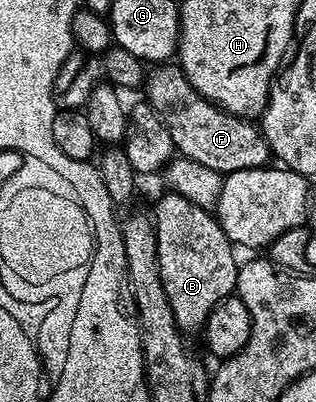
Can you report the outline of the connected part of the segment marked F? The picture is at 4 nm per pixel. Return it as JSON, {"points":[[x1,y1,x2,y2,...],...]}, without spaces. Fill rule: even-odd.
{"points":[[158,64,145,75,145,101,164,120,181,157,196,160,204,168,212,168,223,176,241,170,261,170,271,161,270,146,261,129,253,121,228,114,209,102,184,76,177,64],[171,65,171,66,170,66],[154,70,154,71,152,71]]}

